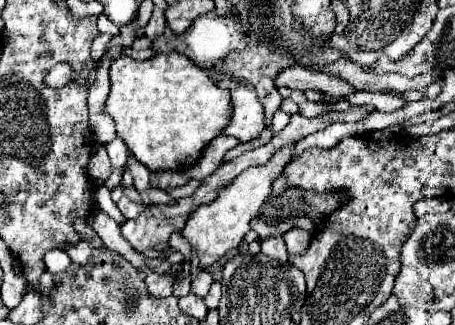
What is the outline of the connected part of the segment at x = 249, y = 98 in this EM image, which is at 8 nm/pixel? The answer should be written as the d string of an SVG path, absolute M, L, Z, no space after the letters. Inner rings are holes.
M231 77L221 79L219 87L227 89L233 101L233 115L229 125L223 129L223 135L235 137L241 143L257 139L261 131L265 129L265 115L263 115L263 105L259 103L255 89Z

